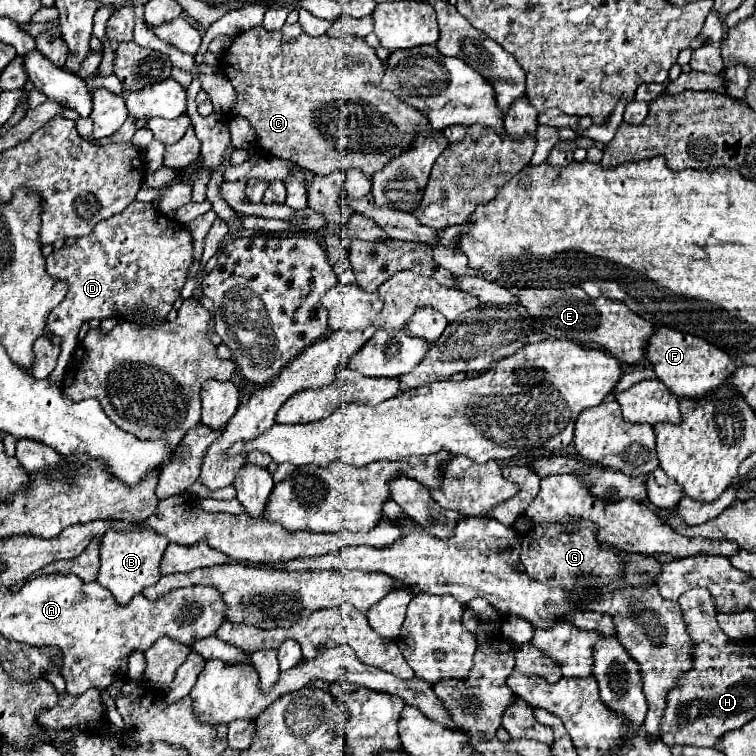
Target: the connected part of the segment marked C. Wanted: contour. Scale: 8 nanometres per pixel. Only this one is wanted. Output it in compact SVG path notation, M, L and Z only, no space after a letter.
M257 25L239 33L229 49L221 55L225 63L223 71L235 87L237 99L229 117L243 117L257 133L257 147L271 157L289 159L295 165L315 175L329 175L337 169L361 169L365 175L373 175L383 165L407 151L409 143L421 129L431 129L427 117L417 109L403 105L393 93L381 89L383 65L365 39L361 37L329 37L329 35L301 35L291 41L283 41L281 31L267 31Z

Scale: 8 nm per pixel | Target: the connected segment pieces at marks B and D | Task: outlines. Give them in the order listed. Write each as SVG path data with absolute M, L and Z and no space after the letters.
M147 527L141 531L123 531L123 533L109 529L101 541L101 569L97 581L103 587L107 587L121 605L127 605L133 599L133 595L141 593L145 587L155 585L161 579L159 565L167 543L169 541L163 535Z
M133 201L127 209L123 209L123 213L117 213L115 217L109 217L107 221L99 221L91 235L77 239L77 243L71 247L57 249L47 257L47 271L53 277L65 279L69 283L69 293L51 311L47 319L47 329L53 335L59 335L63 339L61 343L63 353L71 355L77 345L77 333L83 321L107 319L117 315L123 315L127 319L137 307L143 305L143 307L149 307L147 311L143 311L143 321L147 317L155 317L155 323L161 323L171 311L173 303L179 299L181 289L187 281L187 269L191 267L193 261L195 259L193 259L191 233L183 225L179 225L175 219L155 211L151 203Z

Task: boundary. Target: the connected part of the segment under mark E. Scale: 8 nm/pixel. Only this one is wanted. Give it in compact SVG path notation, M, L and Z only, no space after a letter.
M581 287L567 289L511 289L515 297L519 297L519 305L523 305L529 315L537 321L537 329L555 337L569 339L579 343L595 343L605 349L609 355L617 357L625 365L635 365L645 355L645 341L653 333L653 325L639 315L631 313L631 309L623 301L611 301L605 297L591 299L583 293Z

